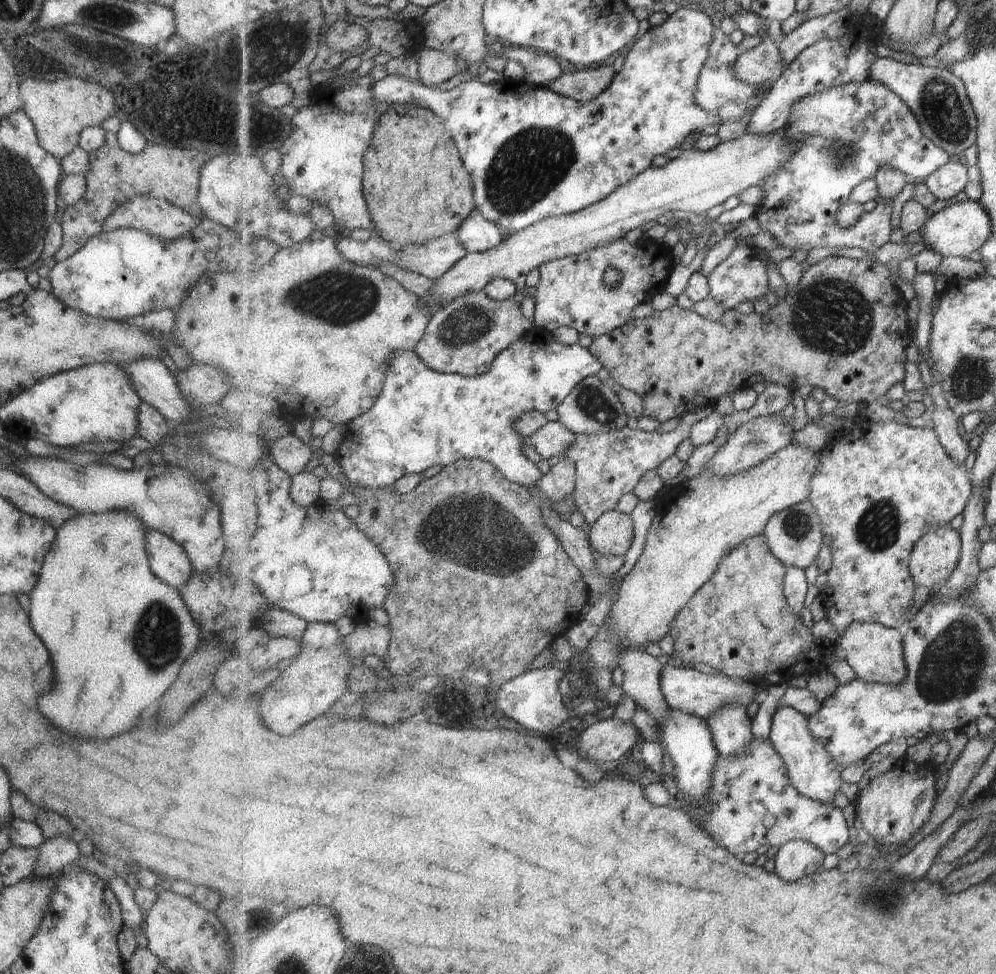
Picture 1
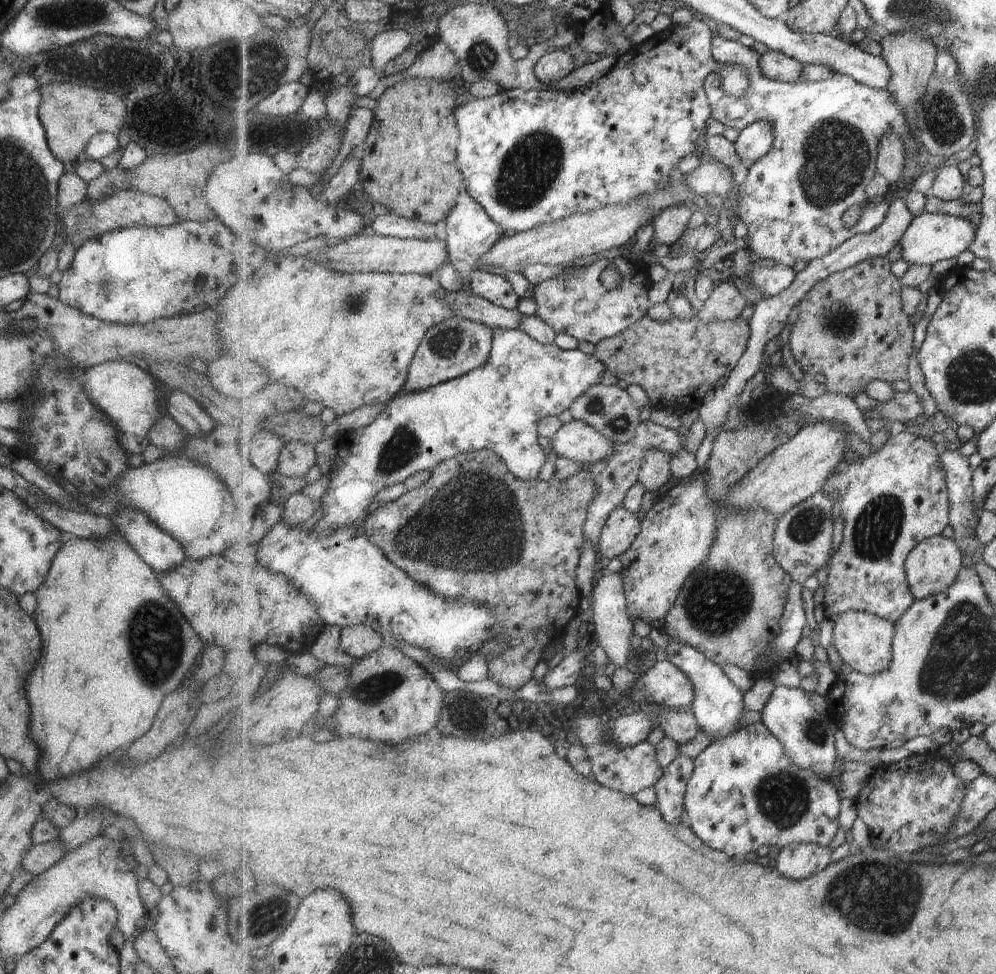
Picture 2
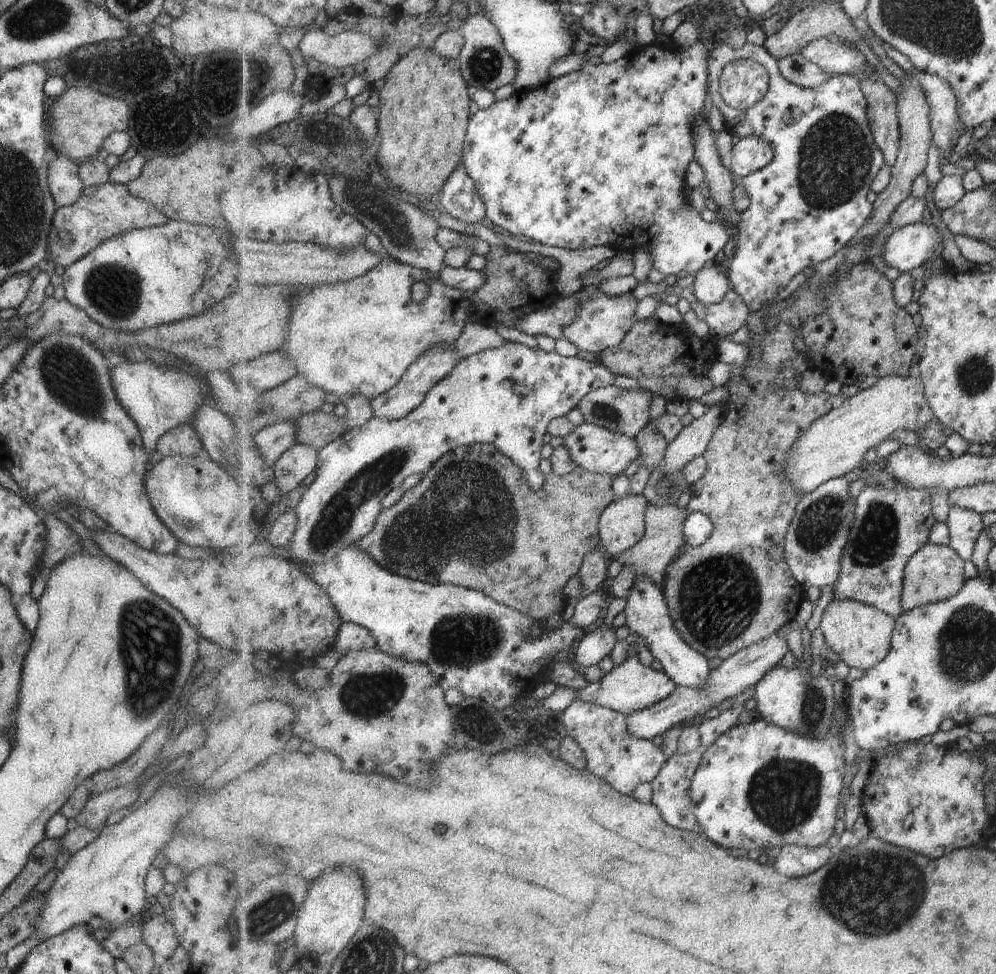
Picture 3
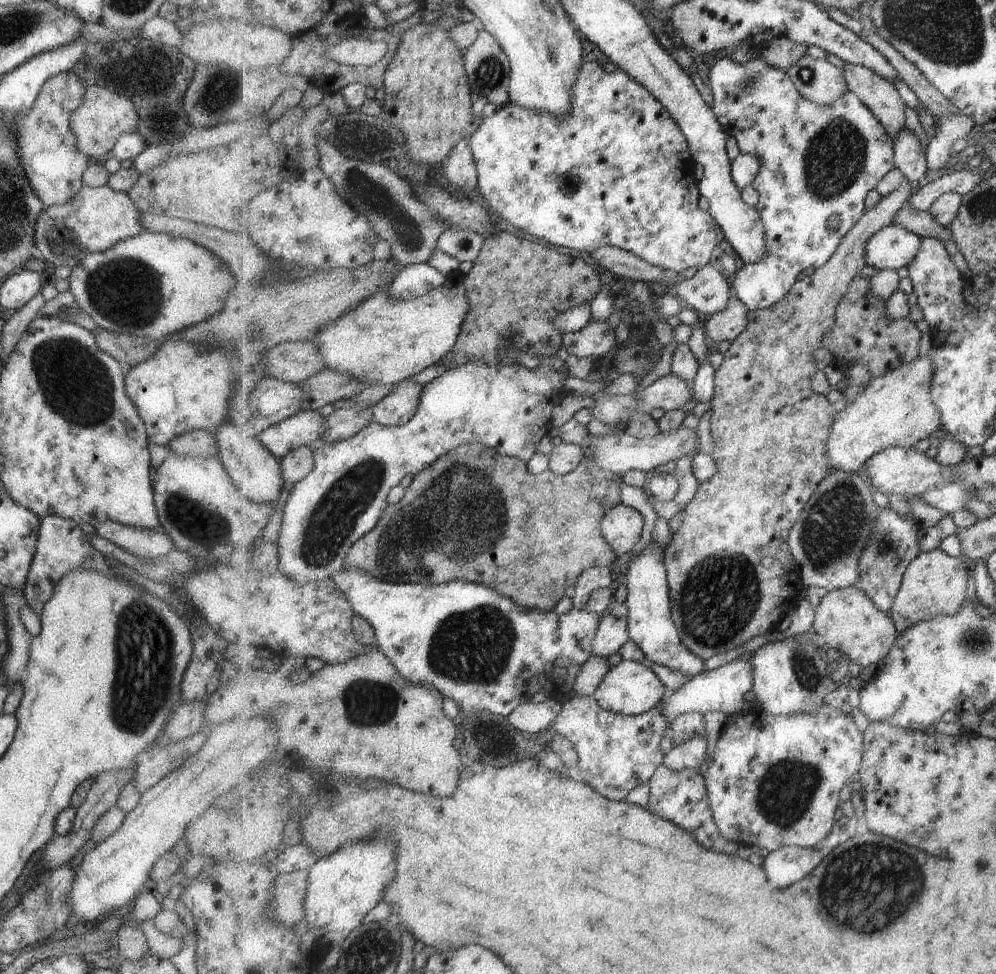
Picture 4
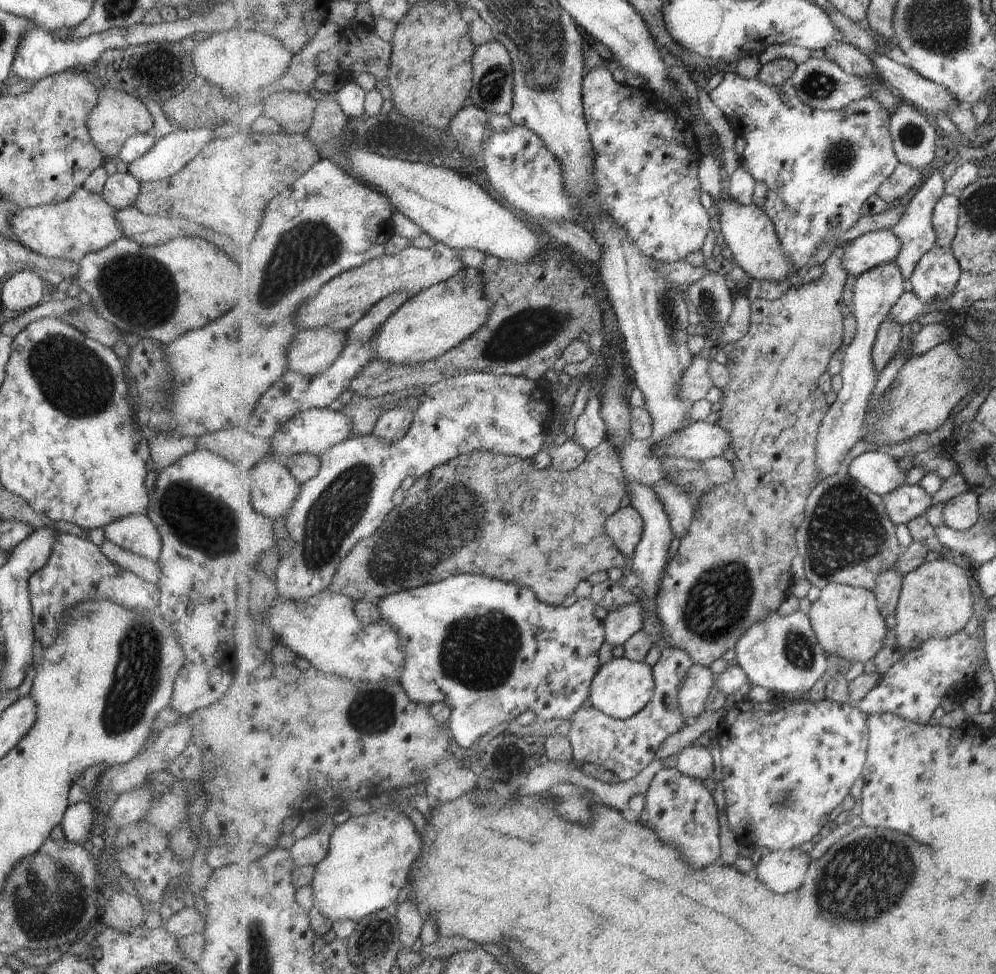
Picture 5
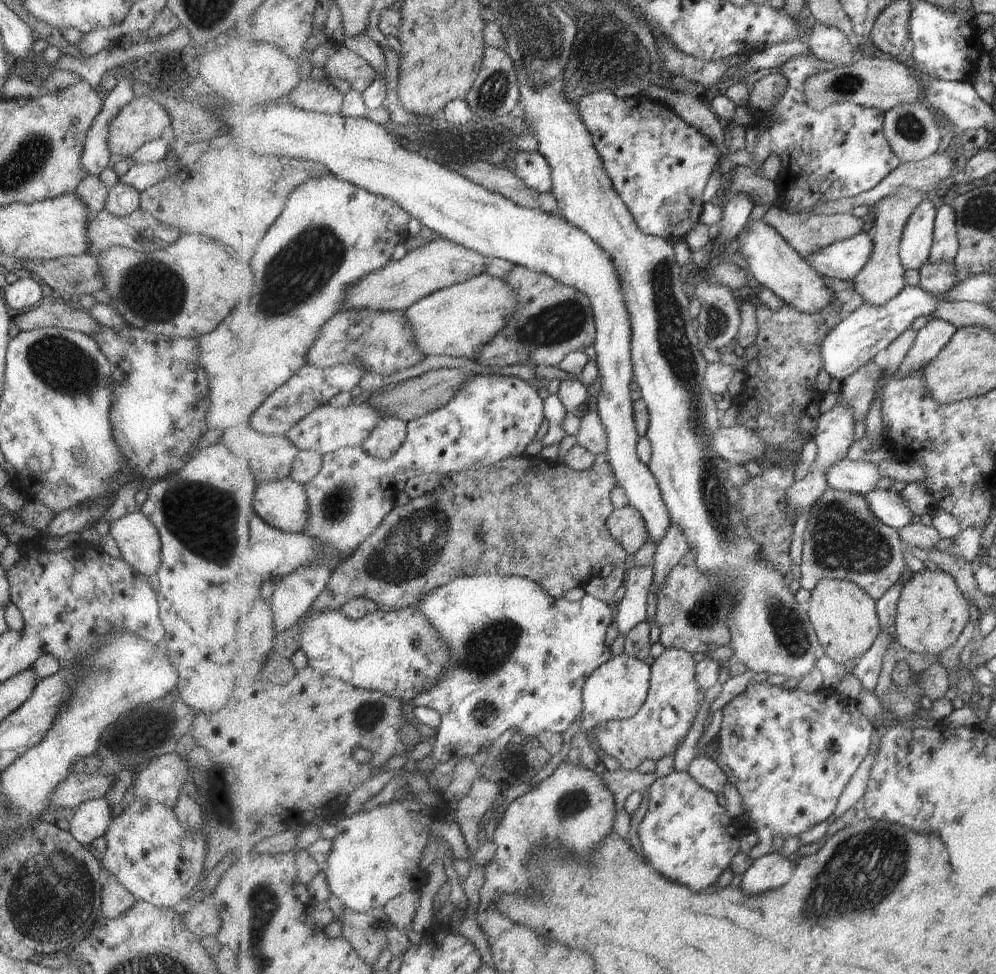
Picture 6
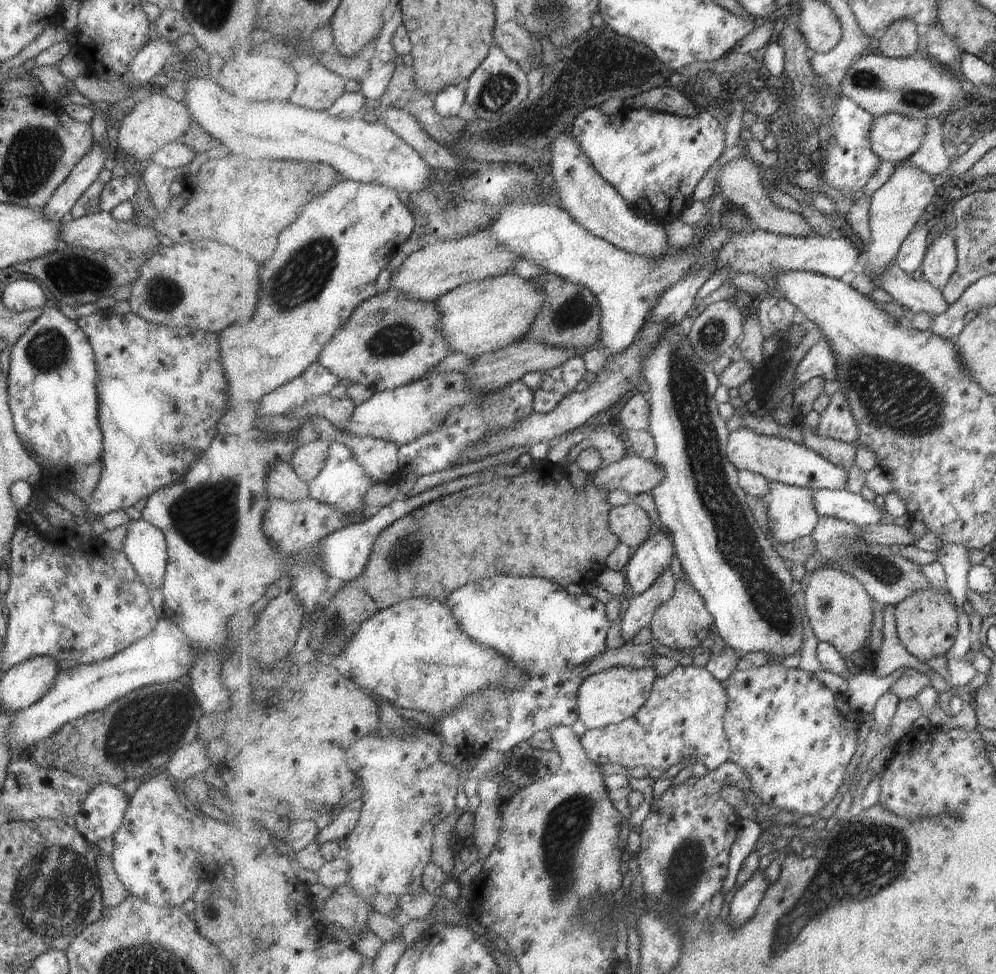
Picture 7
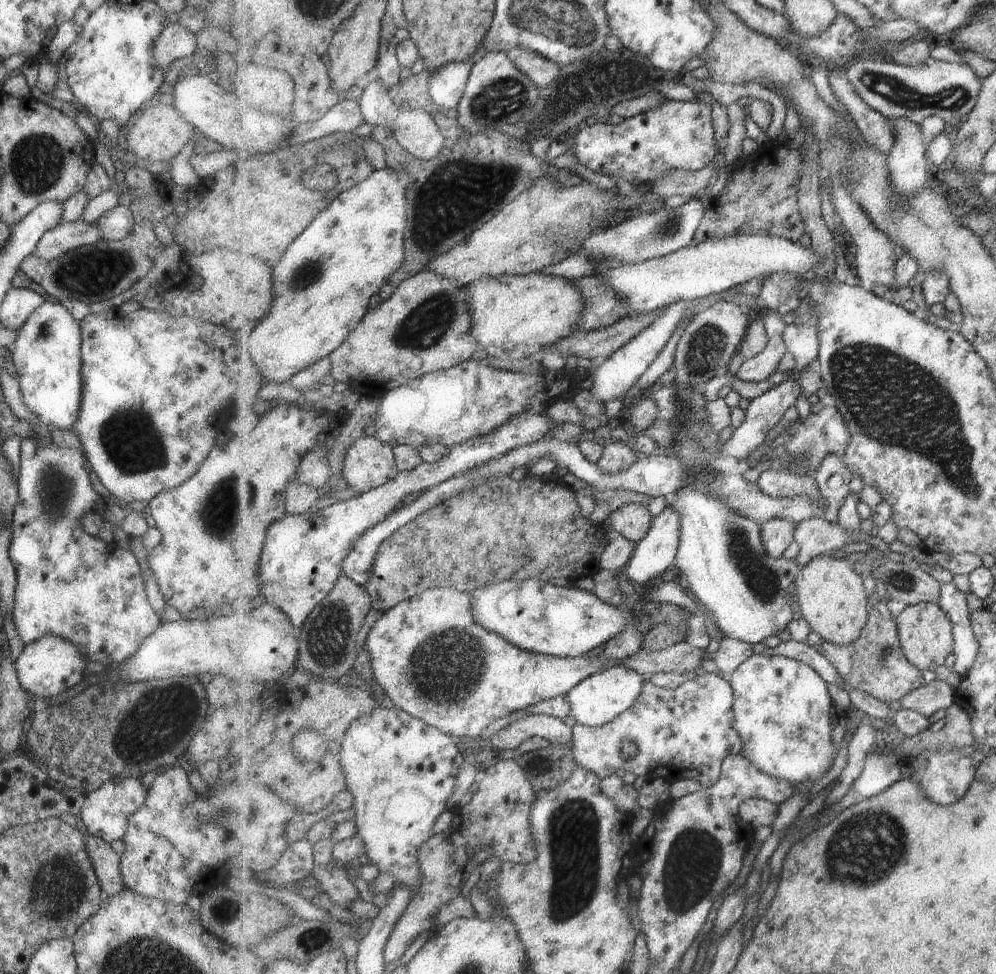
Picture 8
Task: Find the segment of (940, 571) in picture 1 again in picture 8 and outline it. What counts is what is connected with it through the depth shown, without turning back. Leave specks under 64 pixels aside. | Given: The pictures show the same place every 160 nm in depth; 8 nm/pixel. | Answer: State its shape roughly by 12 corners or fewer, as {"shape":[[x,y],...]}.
{"shape":[[939,604],[907,605],[896,622],[913,666],[954,658],[954,627]]}

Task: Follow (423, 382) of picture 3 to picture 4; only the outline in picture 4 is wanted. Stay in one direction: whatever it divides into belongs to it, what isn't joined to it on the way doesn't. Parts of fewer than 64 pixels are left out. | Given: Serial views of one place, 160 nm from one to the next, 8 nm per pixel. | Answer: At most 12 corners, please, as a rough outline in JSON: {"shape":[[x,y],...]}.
{"shape":[[409,379],[372,409],[374,421],[405,426],[425,387]]}

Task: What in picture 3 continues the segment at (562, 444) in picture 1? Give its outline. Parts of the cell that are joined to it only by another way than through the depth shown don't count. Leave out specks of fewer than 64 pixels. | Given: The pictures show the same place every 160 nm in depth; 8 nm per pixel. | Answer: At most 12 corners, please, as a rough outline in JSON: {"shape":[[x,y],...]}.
{"shape":[[585,422],[564,440],[573,460],[612,477],[643,460],[635,439]]}

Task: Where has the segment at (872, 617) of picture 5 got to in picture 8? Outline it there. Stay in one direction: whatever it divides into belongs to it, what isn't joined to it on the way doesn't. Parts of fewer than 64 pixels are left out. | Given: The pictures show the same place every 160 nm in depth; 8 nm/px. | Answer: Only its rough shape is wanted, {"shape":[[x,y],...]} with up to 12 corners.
{"shape":[[819,556],[796,607],[824,641],[853,644],[869,622],[864,576]]}

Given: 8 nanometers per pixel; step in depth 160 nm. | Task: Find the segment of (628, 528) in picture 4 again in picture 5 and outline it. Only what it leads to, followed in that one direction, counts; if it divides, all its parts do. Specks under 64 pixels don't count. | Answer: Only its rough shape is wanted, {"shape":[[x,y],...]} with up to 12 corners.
{"shape":[[633,505],[609,518],[606,530],[631,558],[644,535],[644,517]]}

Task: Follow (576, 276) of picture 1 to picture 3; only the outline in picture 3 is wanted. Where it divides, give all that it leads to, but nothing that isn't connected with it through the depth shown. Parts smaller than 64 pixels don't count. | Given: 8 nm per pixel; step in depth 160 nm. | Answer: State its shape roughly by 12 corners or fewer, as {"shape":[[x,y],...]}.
{"shape":[[598,291],[580,303],[564,337],[595,356],[634,325],[631,293]]}

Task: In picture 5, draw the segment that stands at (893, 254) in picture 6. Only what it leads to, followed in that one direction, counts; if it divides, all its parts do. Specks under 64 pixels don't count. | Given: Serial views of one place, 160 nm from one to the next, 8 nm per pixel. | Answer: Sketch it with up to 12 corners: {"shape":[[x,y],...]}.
{"shape":[[896,260],[856,277],[856,331],[821,423],[819,479],[866,434],[879,374],[872,350],[905,292]]}

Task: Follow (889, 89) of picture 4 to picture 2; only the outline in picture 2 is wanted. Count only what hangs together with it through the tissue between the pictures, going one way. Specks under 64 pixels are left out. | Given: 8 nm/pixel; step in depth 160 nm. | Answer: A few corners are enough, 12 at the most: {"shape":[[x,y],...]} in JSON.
{"shape":[[894,130],[881,137],[878,172],[895,186],[906,163]]}

